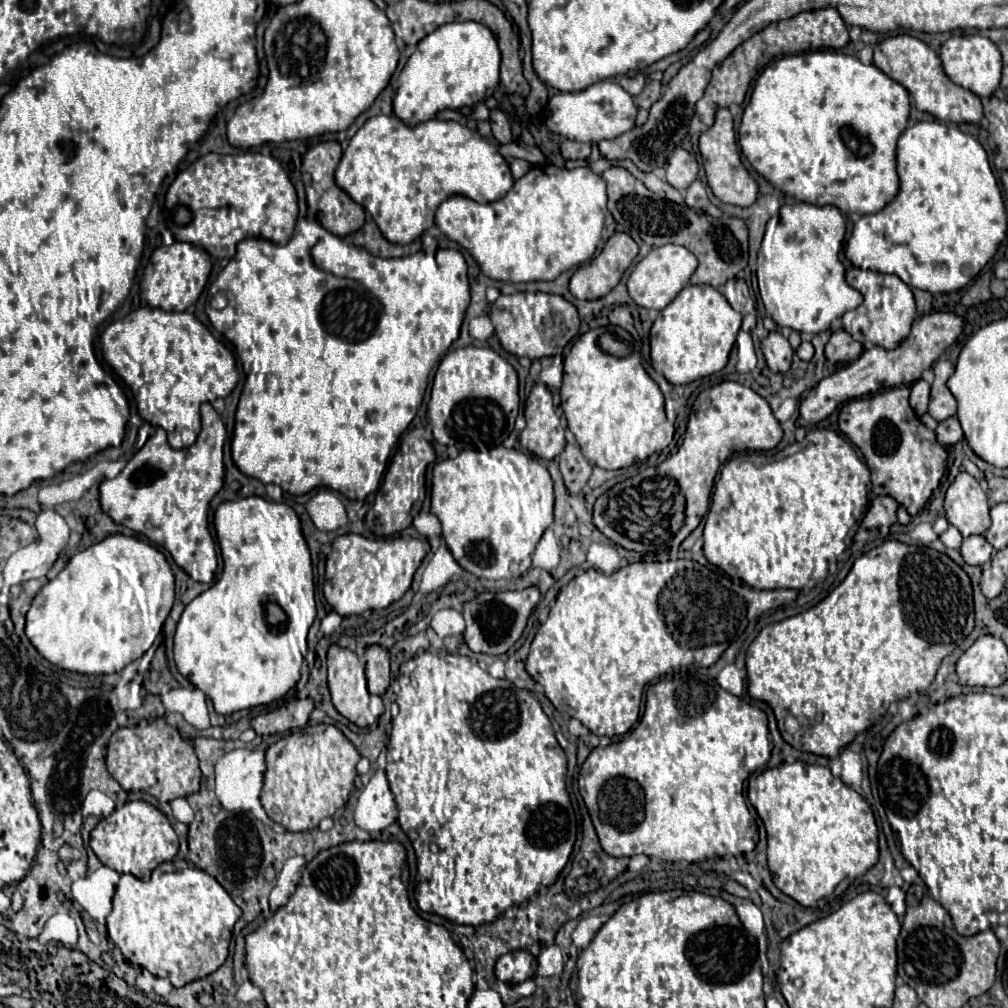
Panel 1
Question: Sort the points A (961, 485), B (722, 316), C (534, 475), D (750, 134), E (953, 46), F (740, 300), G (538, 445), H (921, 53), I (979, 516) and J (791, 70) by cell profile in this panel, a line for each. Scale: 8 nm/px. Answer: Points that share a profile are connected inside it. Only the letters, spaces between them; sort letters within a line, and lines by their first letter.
A I
B
C
D J
E
F
G
H

